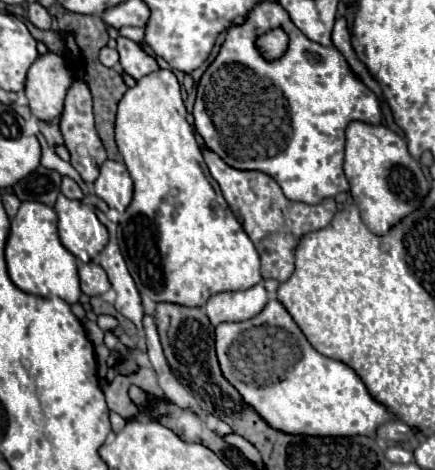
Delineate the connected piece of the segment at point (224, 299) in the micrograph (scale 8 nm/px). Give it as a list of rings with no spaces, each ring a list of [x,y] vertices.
[[[255,284],[241,292],[221,292],[209,298],[205,312],[211,318],[211,324],[221,322],[241,322],[257,316],[267,304],[267,290],[263,284]]]

